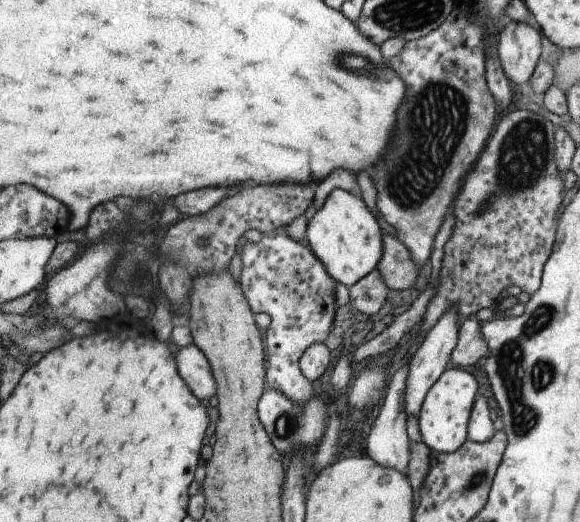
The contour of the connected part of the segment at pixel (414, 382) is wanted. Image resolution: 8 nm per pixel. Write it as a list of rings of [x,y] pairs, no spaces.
[[[449,311],[444,315],[438,325],[432,328],[426,340],[416,349],[416,353],[407,366],[407,378],[405,389],[405,408],[407,416],[419,416],[422,411],[426,396],[430,388],[441,378],[441,375],[452,363],[452,352],[459,340],[460,315],[458,311]]]

